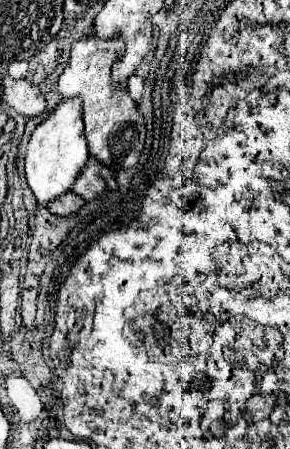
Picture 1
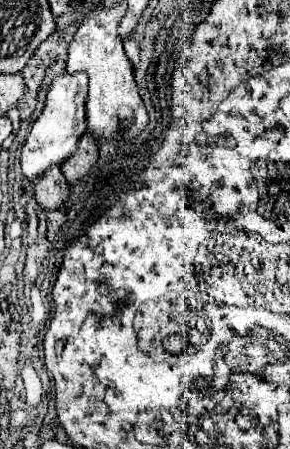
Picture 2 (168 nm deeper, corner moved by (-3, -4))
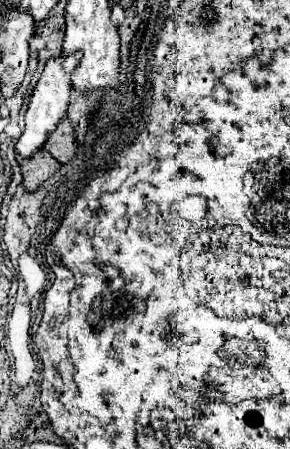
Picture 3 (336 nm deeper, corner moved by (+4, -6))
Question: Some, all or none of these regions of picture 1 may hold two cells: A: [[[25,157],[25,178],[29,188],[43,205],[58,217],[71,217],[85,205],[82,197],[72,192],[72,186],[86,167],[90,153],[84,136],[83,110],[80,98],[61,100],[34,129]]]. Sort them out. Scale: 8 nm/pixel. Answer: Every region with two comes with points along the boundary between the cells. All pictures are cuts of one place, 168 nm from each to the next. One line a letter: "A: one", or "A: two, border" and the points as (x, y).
A: two, border (71, 192), (65, 192), (58, 196), (47, 206)

